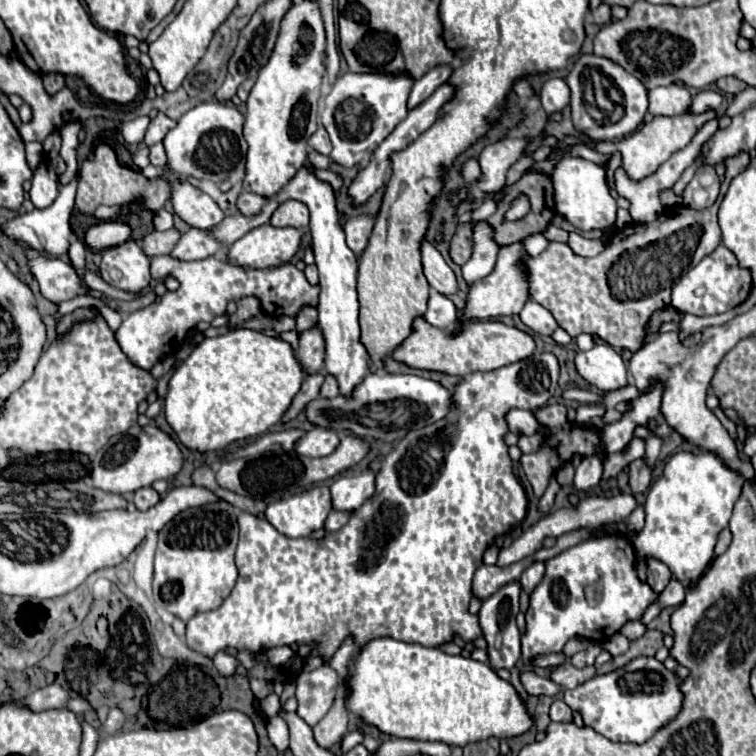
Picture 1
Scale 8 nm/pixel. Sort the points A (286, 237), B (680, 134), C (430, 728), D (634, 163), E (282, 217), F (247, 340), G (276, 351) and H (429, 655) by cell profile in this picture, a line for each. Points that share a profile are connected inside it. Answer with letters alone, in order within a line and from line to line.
A
B D
C H
E
F G

